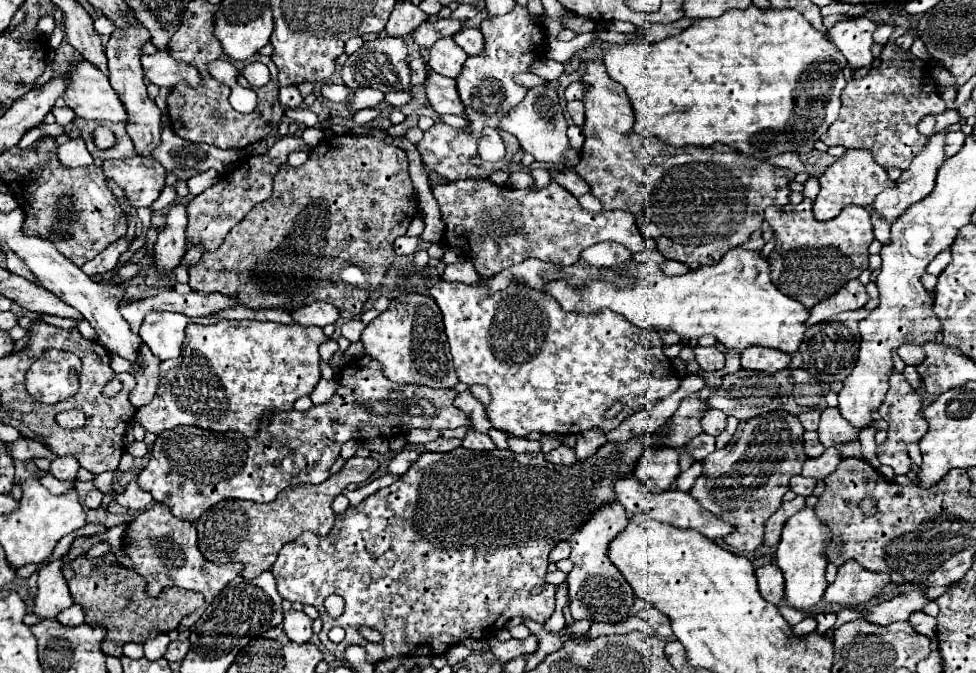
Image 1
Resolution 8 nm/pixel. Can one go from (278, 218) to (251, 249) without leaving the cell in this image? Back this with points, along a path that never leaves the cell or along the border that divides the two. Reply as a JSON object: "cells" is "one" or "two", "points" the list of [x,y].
{"cells":"one","points":[[266,235]]}

